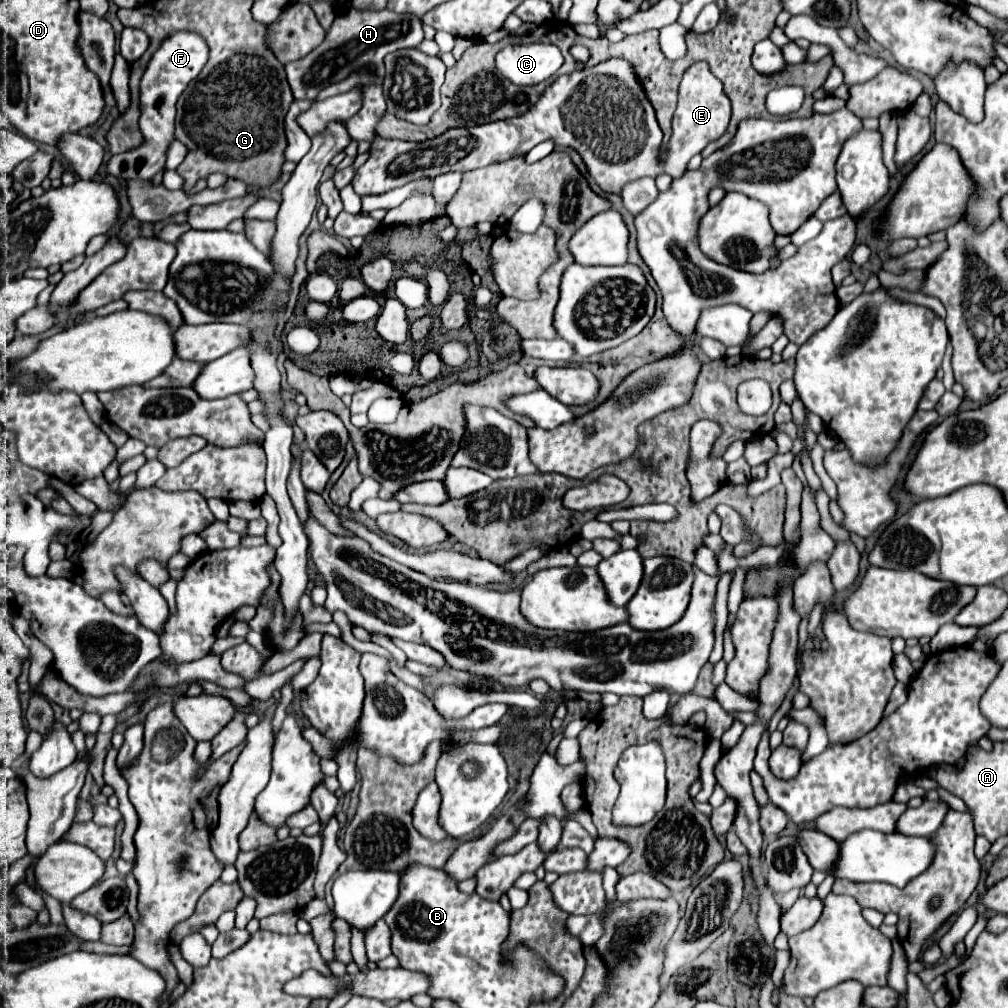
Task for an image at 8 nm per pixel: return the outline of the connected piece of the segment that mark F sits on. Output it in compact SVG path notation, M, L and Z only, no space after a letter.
M178 32L162 42L162 46L154 52L140 80L140 130L144 134L144 144L130 152L112 156L108 162L110 174L122 180L128 180L128 178L150 180L156 172L164 168L166 150L170 142L174 140L176 100L184 92L184 88L200 74L206 60L208 60L206 42L200 36L194 36L194 32Z

